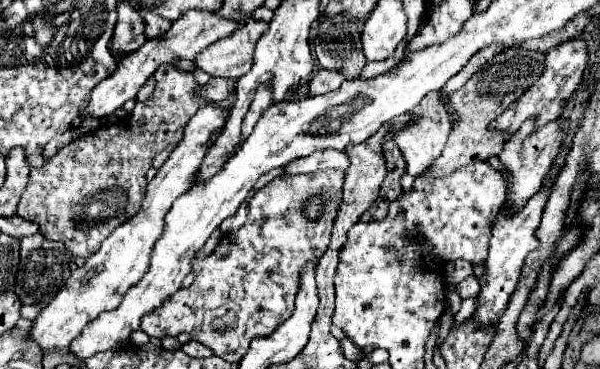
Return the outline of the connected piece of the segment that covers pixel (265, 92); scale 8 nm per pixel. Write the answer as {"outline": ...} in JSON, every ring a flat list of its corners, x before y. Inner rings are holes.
{"outline":[[266,82,266,84,260,84,260,88,256,90,256,96,250,104,250,110,248,114,244,116,244,122,242,122,242,136,240,136,240,144,252,134,252,128,254,124,262,118,262,114,274,104,274,98,272,98,272,82]]}

